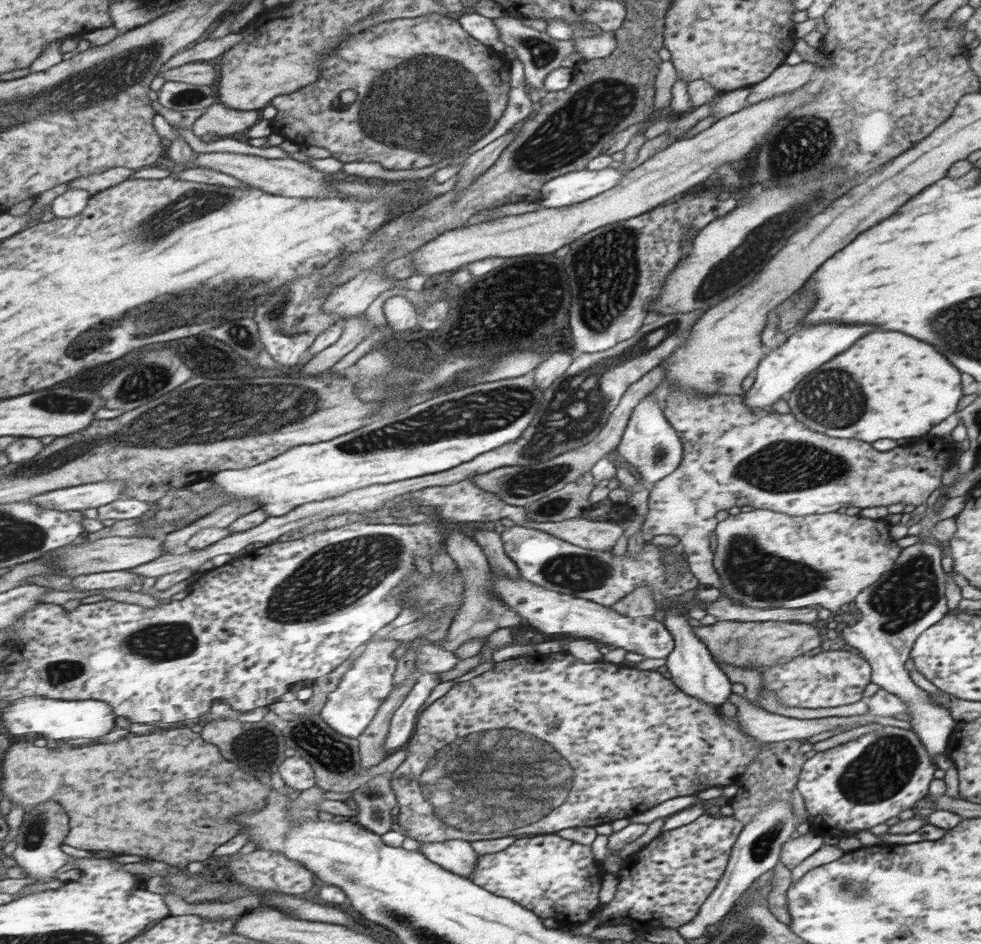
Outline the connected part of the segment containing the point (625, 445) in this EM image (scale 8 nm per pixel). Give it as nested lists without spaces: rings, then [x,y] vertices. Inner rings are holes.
[[[652,392],[634,408],[619,445],[618,455],[638,469],[640,476],[648,482],[658,482],[668,476],[685,458],[685,441],[664,417],[661,397]]]

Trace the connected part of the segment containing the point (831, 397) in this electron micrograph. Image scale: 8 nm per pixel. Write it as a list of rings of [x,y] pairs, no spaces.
[[[872,332],[852,344],[848,354],[832,358],[832,362],[808,374],[792,392],[788,405],[793,416],[815,432],[832,434],[832,438],[874,442],[880,438],[900,440],[926,434],[932,426],[956,412],[960,396],[960,372],[934,346],[900,332]]]

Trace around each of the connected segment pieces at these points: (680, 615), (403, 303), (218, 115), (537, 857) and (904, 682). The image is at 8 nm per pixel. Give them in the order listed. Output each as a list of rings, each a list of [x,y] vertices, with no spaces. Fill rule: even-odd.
[[[683,607],[665,611],[664,623],[675,639],[675,648],[672,649],[665,664],[668,669],[666,675],[680,690],[718,709],[728,700],[728,696],[732,693],[732,682],[716,666],[716,662],[712,660],[712,656],[710,656],[710,652],[706,648],[707,643],[688,624],[689,615],[687,609]]]
[[[393,296],[385,300],[383,305],[388,326],[396,331],[396,336],[405,330],[418,328],[420,314],[418,314],[413,302],[406,300],[406,296]]]
[[[222,102],[207,109],[206,114],[195,122],[194,132],[198,137],[215,132],[217,136],[234,136],[246,132],[260,122],[262,110],[238,110]]]
[[[560,833],[520,836],[500,852],[478,855],[470,880],[534,911],[540,919],[552,918],[562,925],[582,925],[598,908],[598,894],[604,872],[596,864],[590,845],[565,839]]]
[[[918,542],[904,548],[894,566],[882,574],[876,582],[868,586],[864,590],[864,594],[860,594],[860,598],[856,598],[854,604],[859,609],[860,619],[853,626],[847,626],[842,630],[842,640],[860,650],[865,655],[865,659],[872,665],[872,682],[878,684],[879,688],[899,696],[909,706],[907,714],[912,716],[910,723],[913,731],[920,737],[922,744],[932,758],[946,751],[957,721],[950,715],[948,707],[933,702],[929,693],[920,689],[911,680],[904,664],[910,657],[909,651],[920,634],[949,614],[947,598],[945,597],[946,576],[940,565],[941,553],[941,548],[938,545],[924,542]]]

